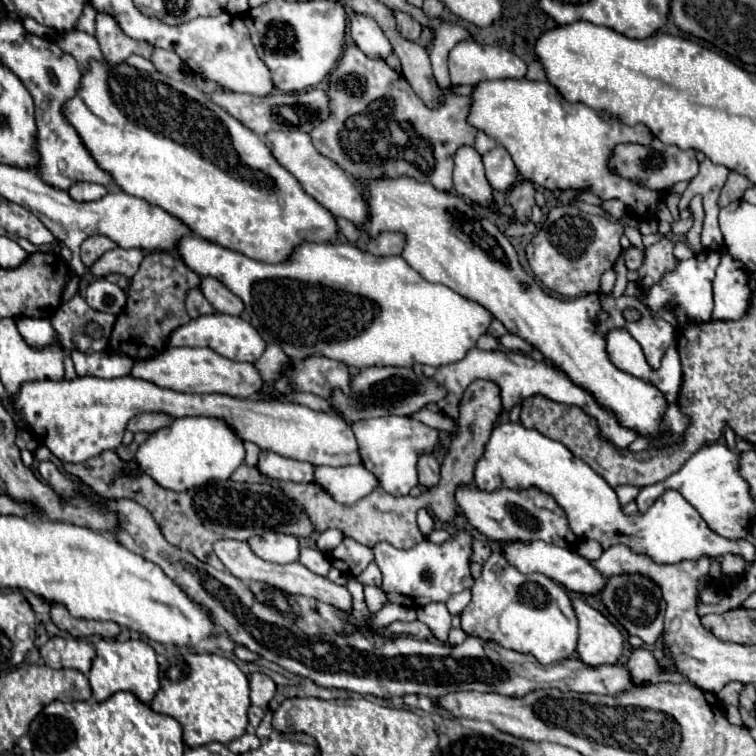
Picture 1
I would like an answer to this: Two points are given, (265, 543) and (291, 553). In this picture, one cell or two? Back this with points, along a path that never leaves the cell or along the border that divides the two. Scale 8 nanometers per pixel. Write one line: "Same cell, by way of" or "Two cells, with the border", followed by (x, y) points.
Same cell, by way of (278, 548)

